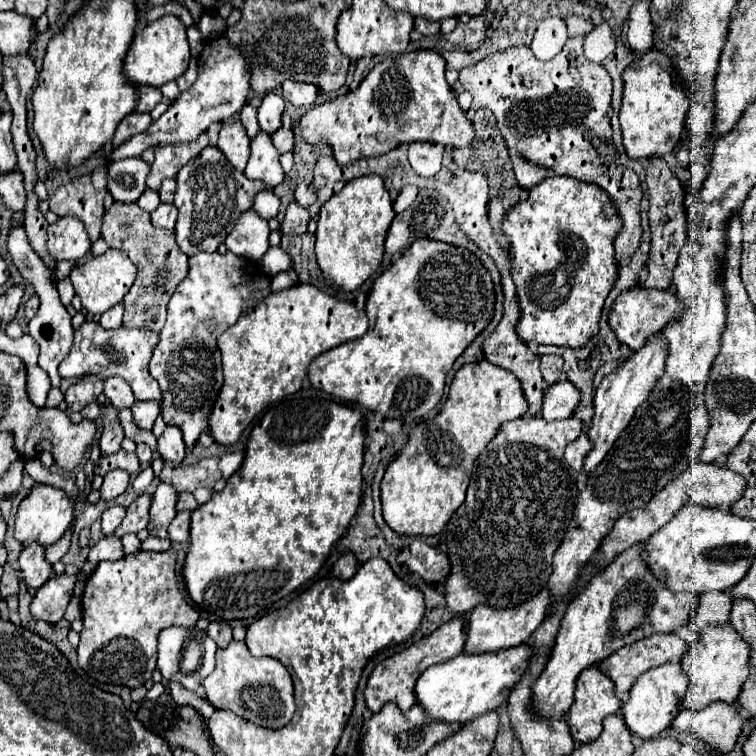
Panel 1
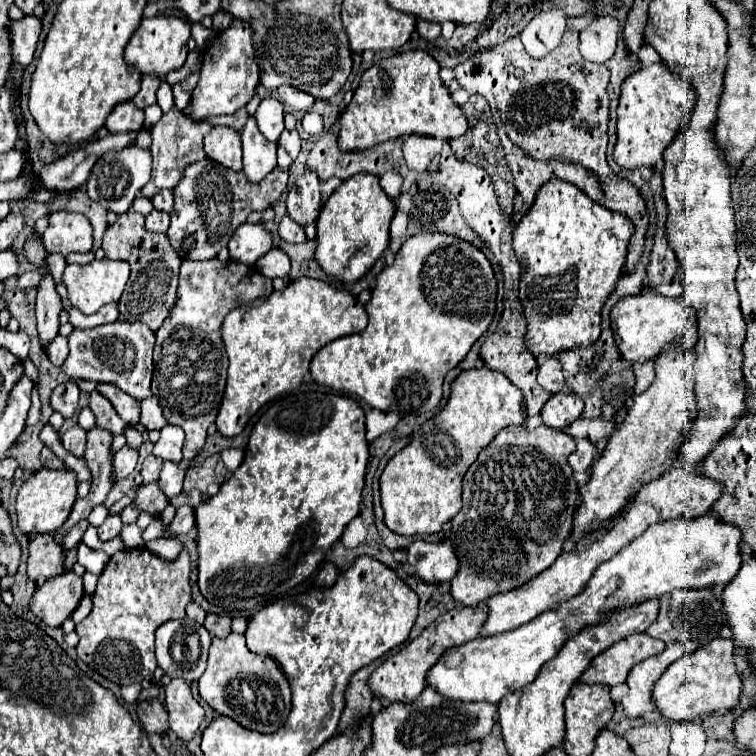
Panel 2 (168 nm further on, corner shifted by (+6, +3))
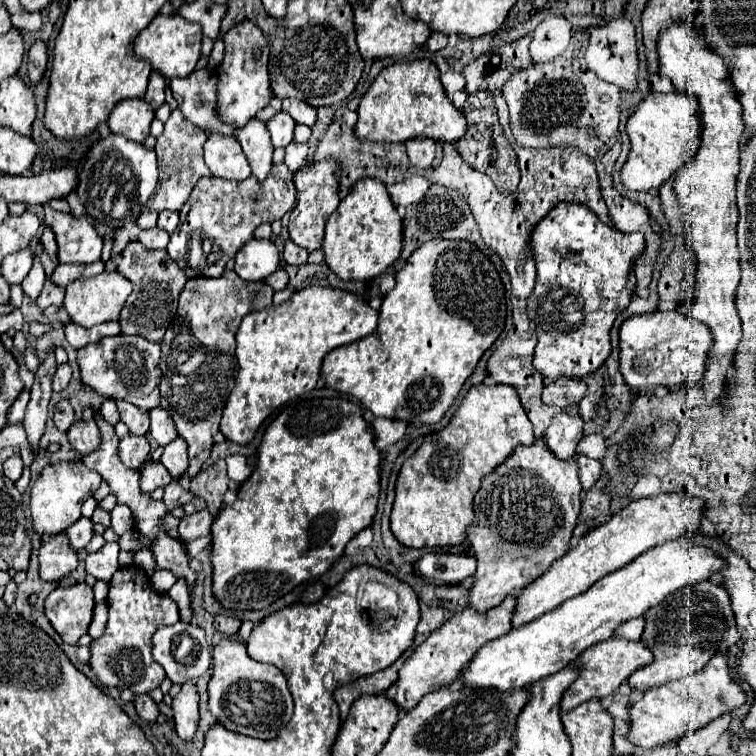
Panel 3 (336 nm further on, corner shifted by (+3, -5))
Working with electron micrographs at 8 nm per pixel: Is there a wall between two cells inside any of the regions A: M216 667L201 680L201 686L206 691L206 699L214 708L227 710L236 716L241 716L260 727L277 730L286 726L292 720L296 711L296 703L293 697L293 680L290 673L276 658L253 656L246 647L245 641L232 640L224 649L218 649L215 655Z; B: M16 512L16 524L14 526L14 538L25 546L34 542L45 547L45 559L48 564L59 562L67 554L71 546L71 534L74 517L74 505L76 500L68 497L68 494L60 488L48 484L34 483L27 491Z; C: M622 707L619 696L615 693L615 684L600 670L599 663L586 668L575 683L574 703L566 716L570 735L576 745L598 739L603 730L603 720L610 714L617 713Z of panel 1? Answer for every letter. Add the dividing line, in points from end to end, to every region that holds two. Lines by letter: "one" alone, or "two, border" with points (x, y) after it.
A: one
B: two, border (70, 529), (54, 543), (45, 547)
C: one

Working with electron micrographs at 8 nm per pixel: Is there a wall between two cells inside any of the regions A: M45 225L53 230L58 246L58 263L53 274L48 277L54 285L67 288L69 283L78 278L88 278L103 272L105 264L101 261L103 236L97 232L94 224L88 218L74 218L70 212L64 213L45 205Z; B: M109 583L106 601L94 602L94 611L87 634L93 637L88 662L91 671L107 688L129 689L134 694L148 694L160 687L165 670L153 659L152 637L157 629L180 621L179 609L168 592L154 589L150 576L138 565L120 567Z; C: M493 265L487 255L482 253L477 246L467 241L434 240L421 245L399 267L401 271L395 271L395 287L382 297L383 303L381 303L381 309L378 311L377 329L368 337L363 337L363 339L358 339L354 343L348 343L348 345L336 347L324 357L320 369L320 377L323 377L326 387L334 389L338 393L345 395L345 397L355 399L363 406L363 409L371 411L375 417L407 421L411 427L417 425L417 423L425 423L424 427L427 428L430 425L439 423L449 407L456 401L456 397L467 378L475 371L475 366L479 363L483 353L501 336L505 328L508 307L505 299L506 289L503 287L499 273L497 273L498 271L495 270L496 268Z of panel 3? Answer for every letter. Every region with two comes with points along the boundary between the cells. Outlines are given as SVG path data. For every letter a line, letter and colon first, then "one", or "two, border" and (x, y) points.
A: two, border (100, 260), (84, 264), (59, 264)
B: two, border (106, 601), (107, 618), (103, 632), (93, 638)
C: one

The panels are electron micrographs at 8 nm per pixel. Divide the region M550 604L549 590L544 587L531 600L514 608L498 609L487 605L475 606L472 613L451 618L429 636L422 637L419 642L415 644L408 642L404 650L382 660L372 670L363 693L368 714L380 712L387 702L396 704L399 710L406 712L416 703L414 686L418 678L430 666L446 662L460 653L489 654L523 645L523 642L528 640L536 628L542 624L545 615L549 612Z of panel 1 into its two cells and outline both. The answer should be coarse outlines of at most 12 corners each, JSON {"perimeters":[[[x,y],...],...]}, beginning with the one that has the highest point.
{"perimeters":[[[547,587],[514,608],[478,605],[463,654],[517,648],[540,627]],[[466,616],[376,664],[368,714],[406,712],[424,670],[463,653]]]}

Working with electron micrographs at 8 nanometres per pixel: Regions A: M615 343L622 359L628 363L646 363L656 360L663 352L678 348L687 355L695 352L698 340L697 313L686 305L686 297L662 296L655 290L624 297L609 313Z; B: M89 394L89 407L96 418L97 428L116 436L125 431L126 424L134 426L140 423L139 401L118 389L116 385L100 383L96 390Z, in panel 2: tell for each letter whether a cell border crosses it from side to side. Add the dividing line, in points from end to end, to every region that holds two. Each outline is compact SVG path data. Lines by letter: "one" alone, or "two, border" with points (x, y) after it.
A: one
B: two, border (96, 390), (111, 404), (126, 423)

